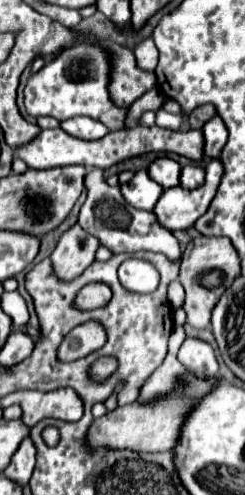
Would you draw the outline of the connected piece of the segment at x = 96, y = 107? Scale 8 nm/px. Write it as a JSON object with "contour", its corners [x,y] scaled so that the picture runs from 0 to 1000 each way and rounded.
{"contour":[[[380,87],[314,91],[249,103],[167,143],[118,156],[102,176],[102,220],[127,236],[200,232],[241,244],[290,240],[306,232],[347,232],[388,244],[412,244],[420,253],[445,257],[445,265],[478,265],[502,261],[518,220],[486,220],[445,200],[437,168],[445,168],[445,111]]]}

